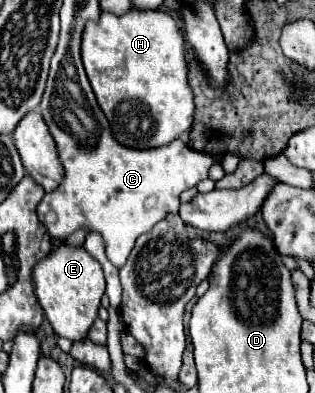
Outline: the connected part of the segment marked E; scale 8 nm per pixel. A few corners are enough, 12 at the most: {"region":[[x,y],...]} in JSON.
{"region":[[61,243],[35,265],[53,331],[87,339],[105,279],[83,247]]}

